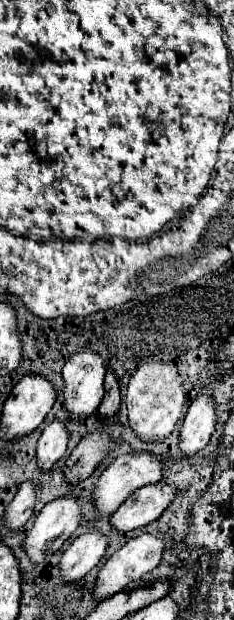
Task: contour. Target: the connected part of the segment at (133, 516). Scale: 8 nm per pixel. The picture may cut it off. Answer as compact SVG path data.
M162 480L150 486L142 486L136 490L136 494L130 494L130 498L112 514L110 520L114 528L122 532L142 528L156 520L174 498L174 486L164 484Z

